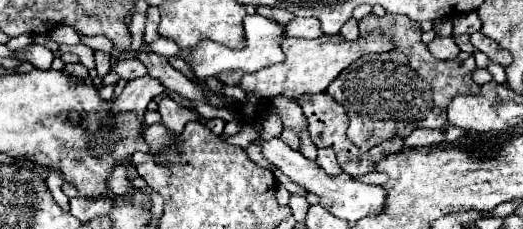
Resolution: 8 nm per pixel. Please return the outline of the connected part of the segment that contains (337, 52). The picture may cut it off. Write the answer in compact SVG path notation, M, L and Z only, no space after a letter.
M371 33L367 39L359 37L357 41L345 41L341 35L335 35L327 39L327 35L321 35L317 39L283 39L281 49L285 53L285 61L269 65L267 69L255 71L251 75L243 75L239 81L239 87L247 95L255 95L257 99L271 99L275 95L285 95L285 97L301 97L301 95L311 95L311 93L323 93L327 85L345 69L349 67L355 59L367 53L383 53L389 51L391 41L379 33Z

